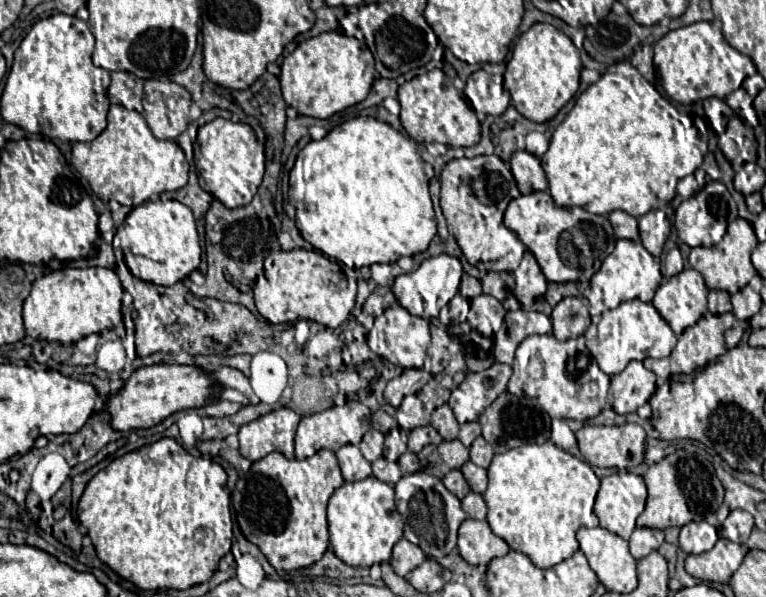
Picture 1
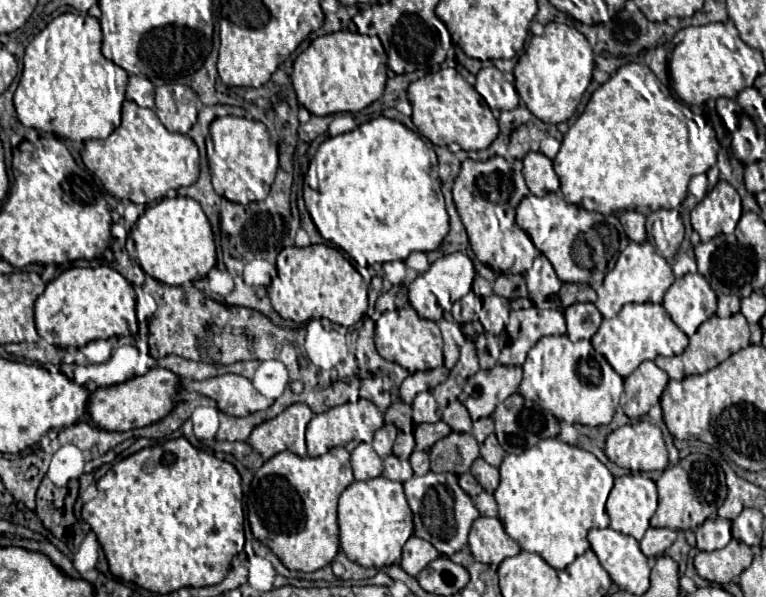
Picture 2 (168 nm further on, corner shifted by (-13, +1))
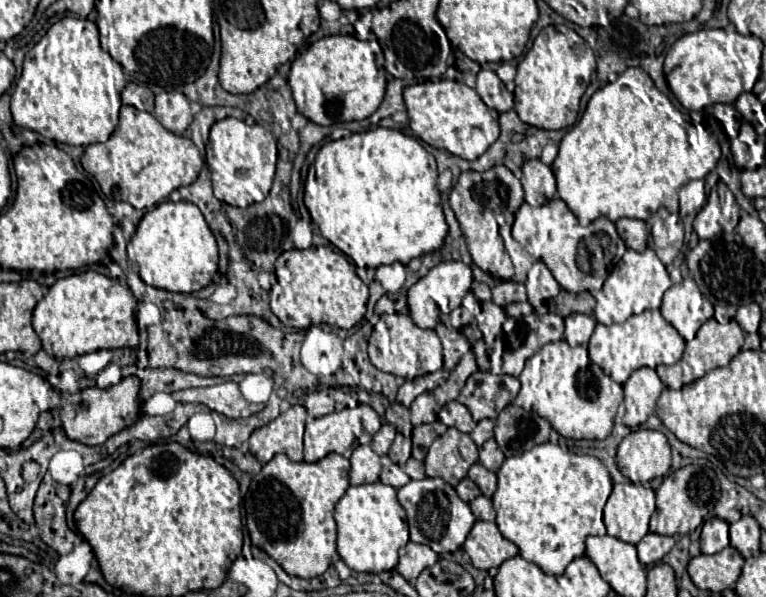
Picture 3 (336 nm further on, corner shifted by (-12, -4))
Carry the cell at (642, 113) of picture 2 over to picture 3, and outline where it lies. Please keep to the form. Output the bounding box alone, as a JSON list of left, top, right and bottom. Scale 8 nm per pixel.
[551,68,720,224]

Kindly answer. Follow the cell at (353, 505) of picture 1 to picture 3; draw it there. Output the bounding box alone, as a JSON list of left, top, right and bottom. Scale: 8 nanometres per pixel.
[335,482,409,572]

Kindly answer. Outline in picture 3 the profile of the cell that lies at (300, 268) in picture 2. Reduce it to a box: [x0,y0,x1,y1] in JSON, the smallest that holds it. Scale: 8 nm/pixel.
[269,246,367,330]

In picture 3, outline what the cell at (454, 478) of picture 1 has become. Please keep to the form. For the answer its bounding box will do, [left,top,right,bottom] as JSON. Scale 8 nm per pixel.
[457,478,481,502]

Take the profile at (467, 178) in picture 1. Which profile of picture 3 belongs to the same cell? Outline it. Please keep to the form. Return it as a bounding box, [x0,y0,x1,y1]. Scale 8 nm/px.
[449,166,533,282]

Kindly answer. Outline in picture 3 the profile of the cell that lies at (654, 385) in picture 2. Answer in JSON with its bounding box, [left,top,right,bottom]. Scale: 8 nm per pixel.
[622,368,663,428]

